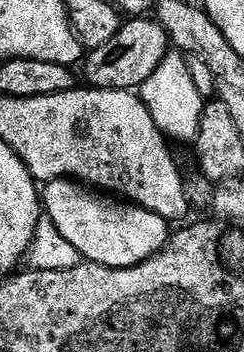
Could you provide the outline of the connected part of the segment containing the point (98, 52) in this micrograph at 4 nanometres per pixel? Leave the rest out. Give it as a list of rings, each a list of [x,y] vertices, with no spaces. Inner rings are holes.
[[[150,17],[131,18],[121,26],[118,35],[114,35],[105,47],[91,50],[85,56],[82,77],[89,88],[131,92],[144,85],[169,51],[170,42],[159,21]]]

